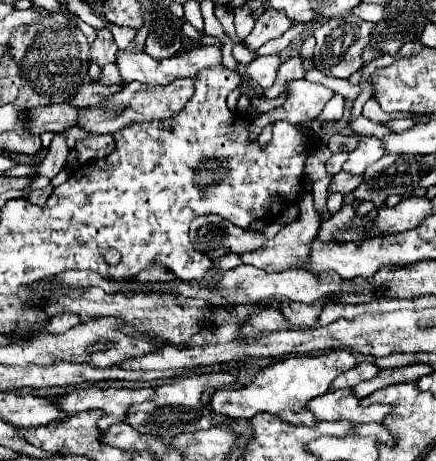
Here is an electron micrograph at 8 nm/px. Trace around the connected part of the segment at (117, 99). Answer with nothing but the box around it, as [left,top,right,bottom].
[77,77,193,133]

